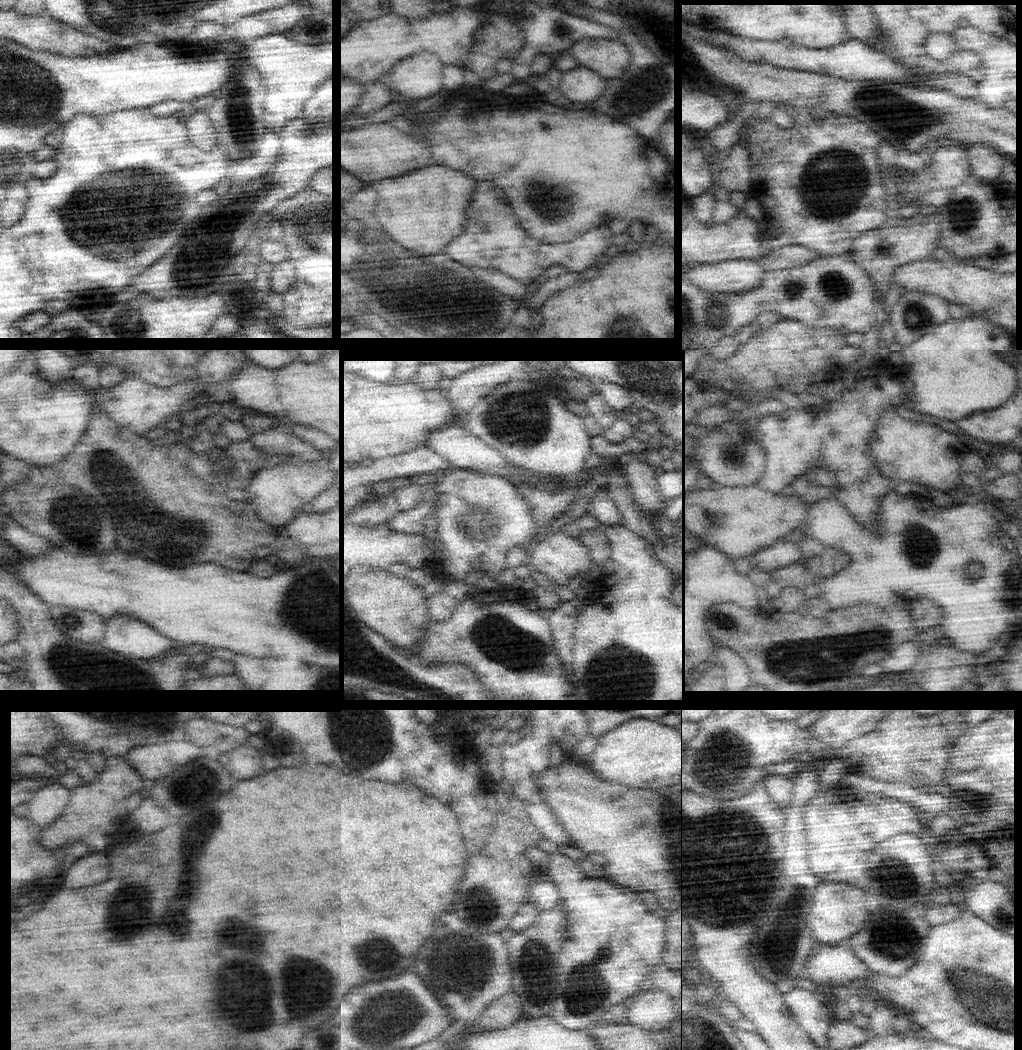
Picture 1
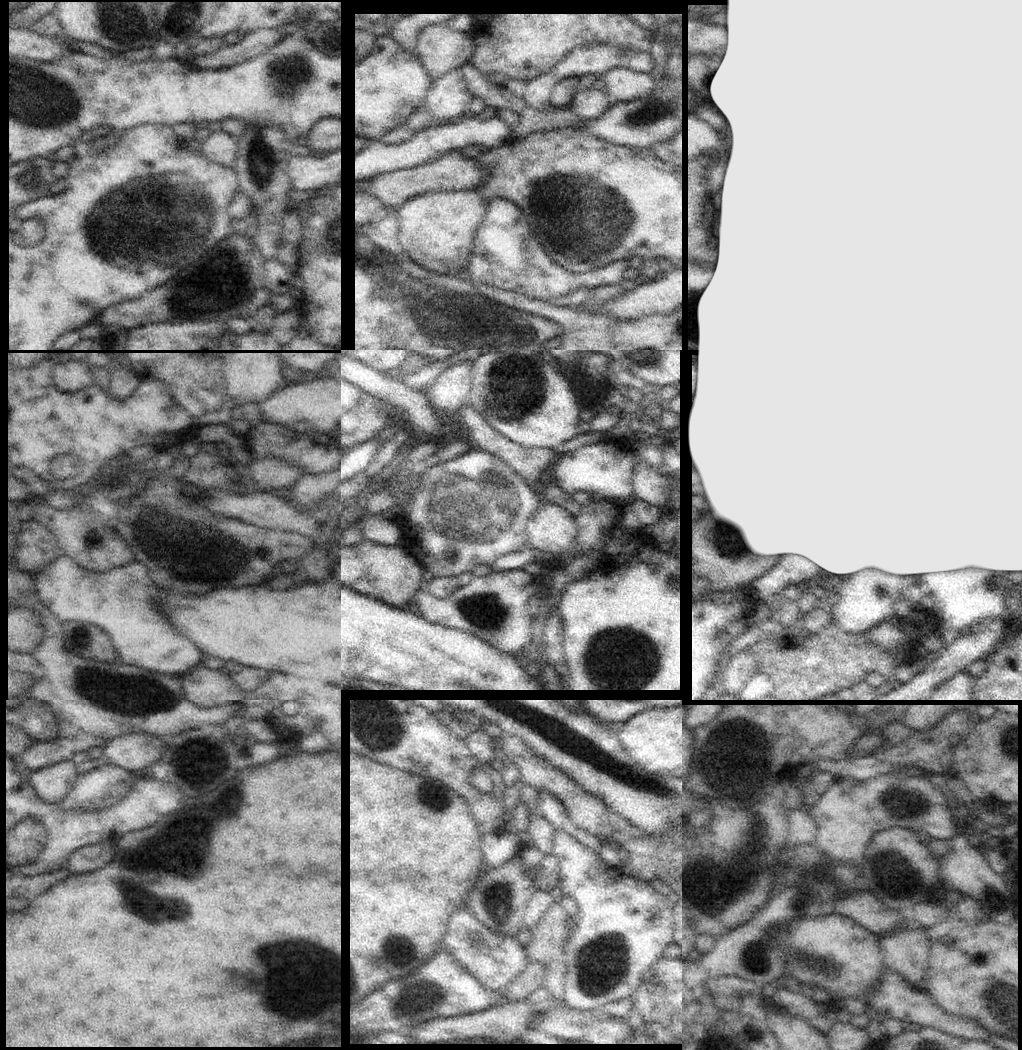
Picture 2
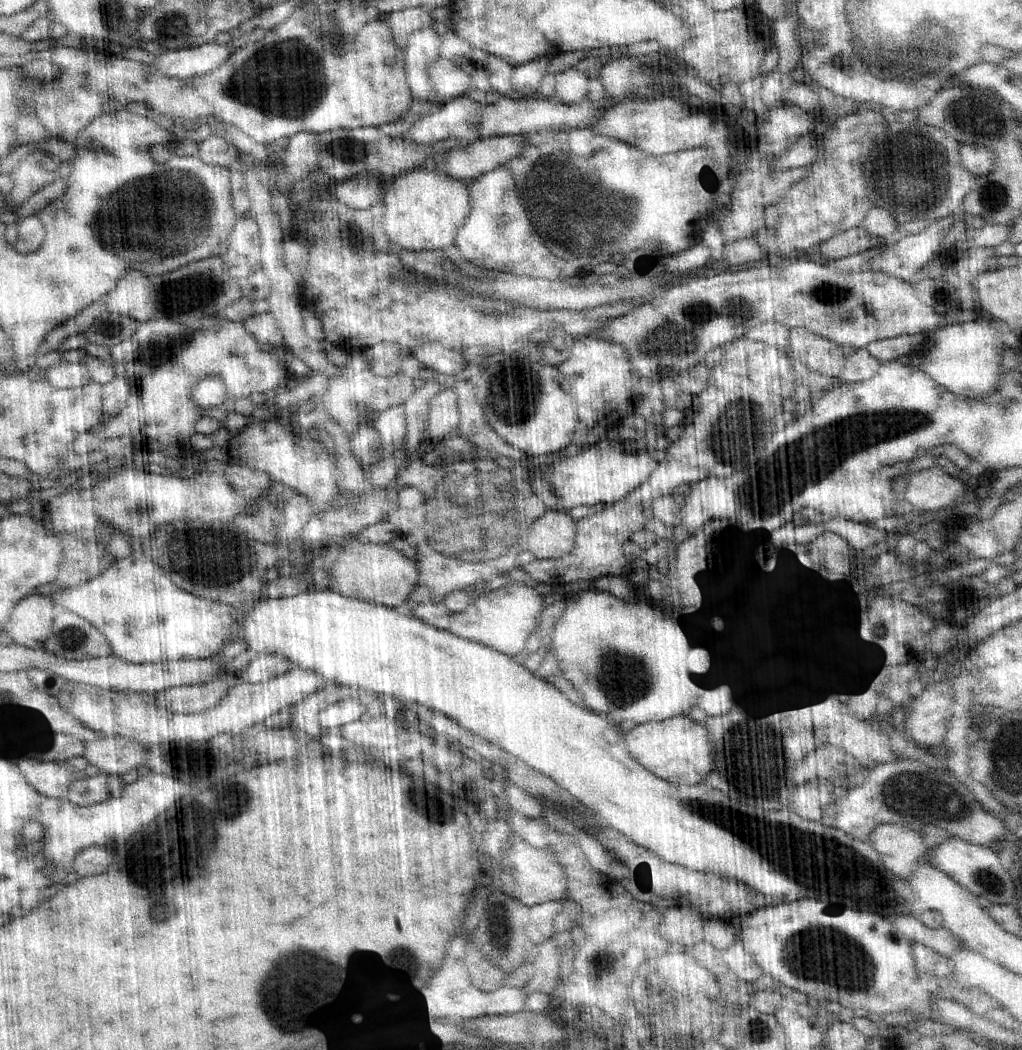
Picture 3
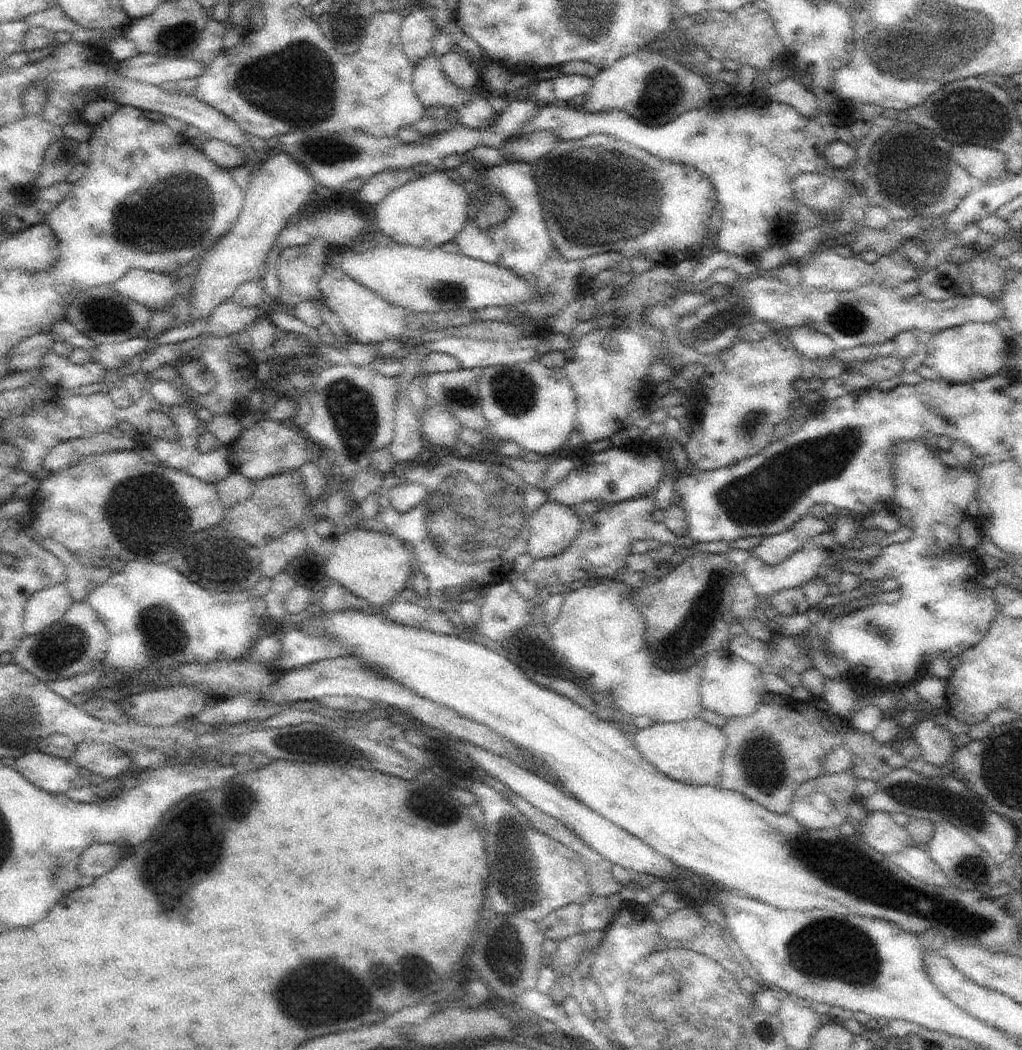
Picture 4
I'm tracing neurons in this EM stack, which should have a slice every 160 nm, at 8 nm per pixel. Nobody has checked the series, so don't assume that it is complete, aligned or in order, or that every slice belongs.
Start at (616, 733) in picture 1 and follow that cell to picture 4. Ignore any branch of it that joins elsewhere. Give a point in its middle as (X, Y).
(690, 751)

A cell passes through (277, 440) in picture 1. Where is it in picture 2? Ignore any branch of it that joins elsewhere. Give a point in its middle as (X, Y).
(272, 474)

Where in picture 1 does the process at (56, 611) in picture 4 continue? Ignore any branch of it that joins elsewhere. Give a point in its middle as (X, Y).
(0, 623)

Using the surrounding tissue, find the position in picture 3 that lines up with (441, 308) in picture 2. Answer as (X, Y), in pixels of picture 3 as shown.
(427, 294)

